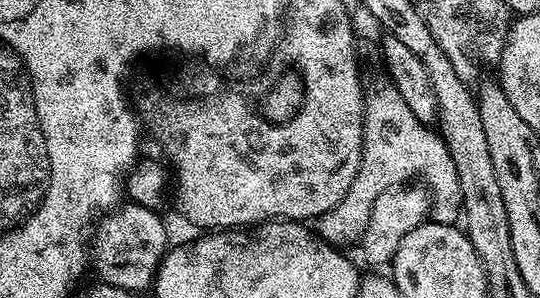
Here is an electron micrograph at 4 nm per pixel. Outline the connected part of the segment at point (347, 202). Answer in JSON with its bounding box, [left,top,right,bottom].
[318,90,461,250]

